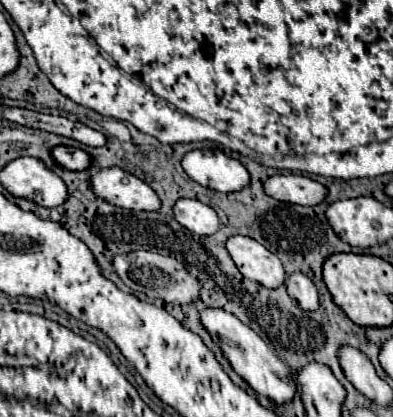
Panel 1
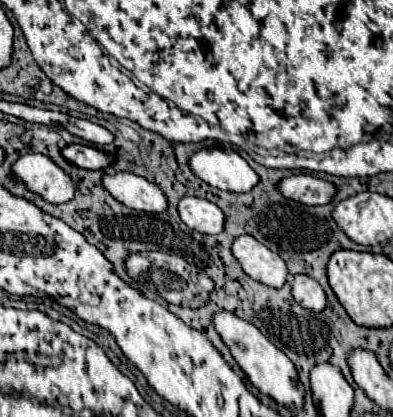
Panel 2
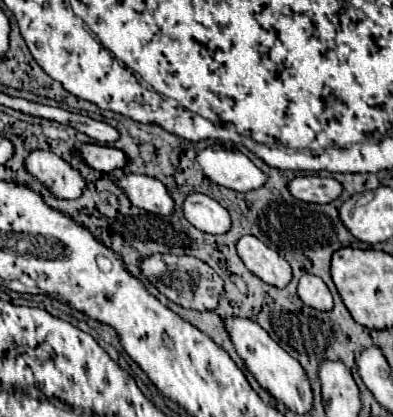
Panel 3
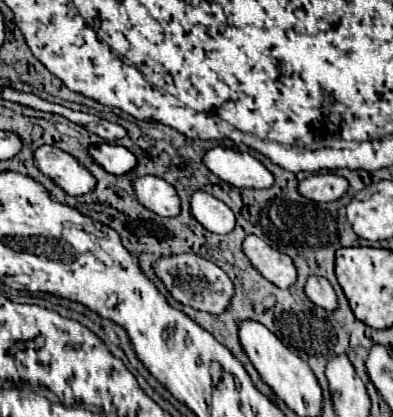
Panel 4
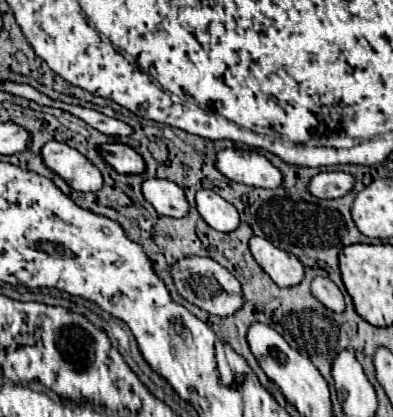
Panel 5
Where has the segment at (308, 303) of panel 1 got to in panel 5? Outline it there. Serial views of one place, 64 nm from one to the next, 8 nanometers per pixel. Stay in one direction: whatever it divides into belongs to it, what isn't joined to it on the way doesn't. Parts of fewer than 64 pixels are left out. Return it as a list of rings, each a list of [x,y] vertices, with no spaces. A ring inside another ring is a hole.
[[[316,276],[312,280],[312,294],[328,310],[334,310],[334,312],[342,312],[344,310],[344,298],[342,298],[340,290],[336,288],[336,284],[332,280],[328,280],[324,276]]]

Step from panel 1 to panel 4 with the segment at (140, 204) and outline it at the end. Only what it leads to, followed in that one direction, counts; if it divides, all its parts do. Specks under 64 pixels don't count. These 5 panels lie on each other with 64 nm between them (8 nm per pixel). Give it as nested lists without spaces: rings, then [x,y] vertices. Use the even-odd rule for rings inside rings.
[[[156,176],[132,178],[136,198],[144,208],[156,212],[158,216],[176,216],[180,212],[180,198],[176,190]]]

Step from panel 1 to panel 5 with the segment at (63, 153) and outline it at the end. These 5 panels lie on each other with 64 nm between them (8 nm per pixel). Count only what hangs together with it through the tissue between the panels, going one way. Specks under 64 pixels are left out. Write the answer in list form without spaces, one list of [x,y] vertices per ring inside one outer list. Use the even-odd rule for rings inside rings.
[[[114,142],[104,144],[100,150],[100,156],[106,164],[110,164],[120,174],[142,174],[144,172],[144,160],[140,154],[136,154],[130,146]]]

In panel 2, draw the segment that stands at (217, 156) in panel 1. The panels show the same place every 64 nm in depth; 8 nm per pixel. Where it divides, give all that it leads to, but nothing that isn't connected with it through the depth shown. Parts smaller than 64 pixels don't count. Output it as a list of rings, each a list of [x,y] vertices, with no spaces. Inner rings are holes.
[[[204,148],[190,156],[190,170],[206,184],[228,190],[248,192],[256,186],[258,176],[238,152],[226,152],[220,148]]]

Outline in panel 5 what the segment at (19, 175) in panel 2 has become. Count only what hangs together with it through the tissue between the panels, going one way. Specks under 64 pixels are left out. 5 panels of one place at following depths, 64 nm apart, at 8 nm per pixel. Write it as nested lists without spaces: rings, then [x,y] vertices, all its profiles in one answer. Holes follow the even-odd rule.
[[[46,142],[40,156],[48,170],[56,172],[76,192],[96,192],[102,188],[102,176],[78,150],[62,142]]]

